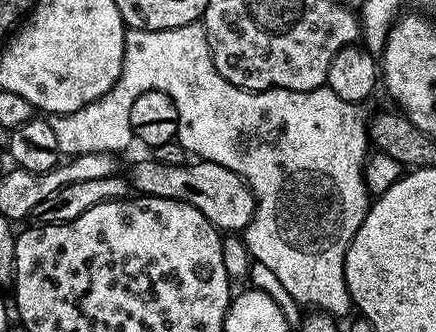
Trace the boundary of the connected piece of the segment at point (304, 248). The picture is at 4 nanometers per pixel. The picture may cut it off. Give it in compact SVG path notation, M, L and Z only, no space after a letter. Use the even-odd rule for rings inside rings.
M197 20L185 26L170 28L169 30L133 30L128 28L124 32L124 72L118 76L118 80L110 88L110 92L106 92L98 100L94 100L74 112L55 115L54 125L61 155L89 154L95 150L120 152L120 149L124 146L124 134L126 136L129 133L128 113L131 110L131 105L134 104L134 100L138 99L140 93L144 93L147 90L161 90L173 98L173 102L177 106L178 143L180 142L182 149L189 150L192 156L195 156L197 159L213 162L214 164L222 164L222 168L230 168L230 172L238 172L241 178L248 183L248 187L252 189L252 195L256 197L256 214L252 217L252 223L248 225L247 230L243 231L242 234L245 244L248 245L249 252L253 254L251 257L255 261L266 264L282 280L283 287L290 292L290 296L301 307L315 308L317 311L333 316L341 316L340 314L348 313L348 315L351 315L354 307L350 292L346 288L344 261L346 260L346 252L350 248L350 244L354 240L362 220L368 215L370 205L370 195L364 183L364 164L370 157L370 139L366 118L360 115L361 107L355 102L342 100L342 96L334 96L334 92L327 88L318 90L275 89L258 90L255 92L239 90L234 84L230 84L225 80L214 68L214 60L206 40L203 21Z

